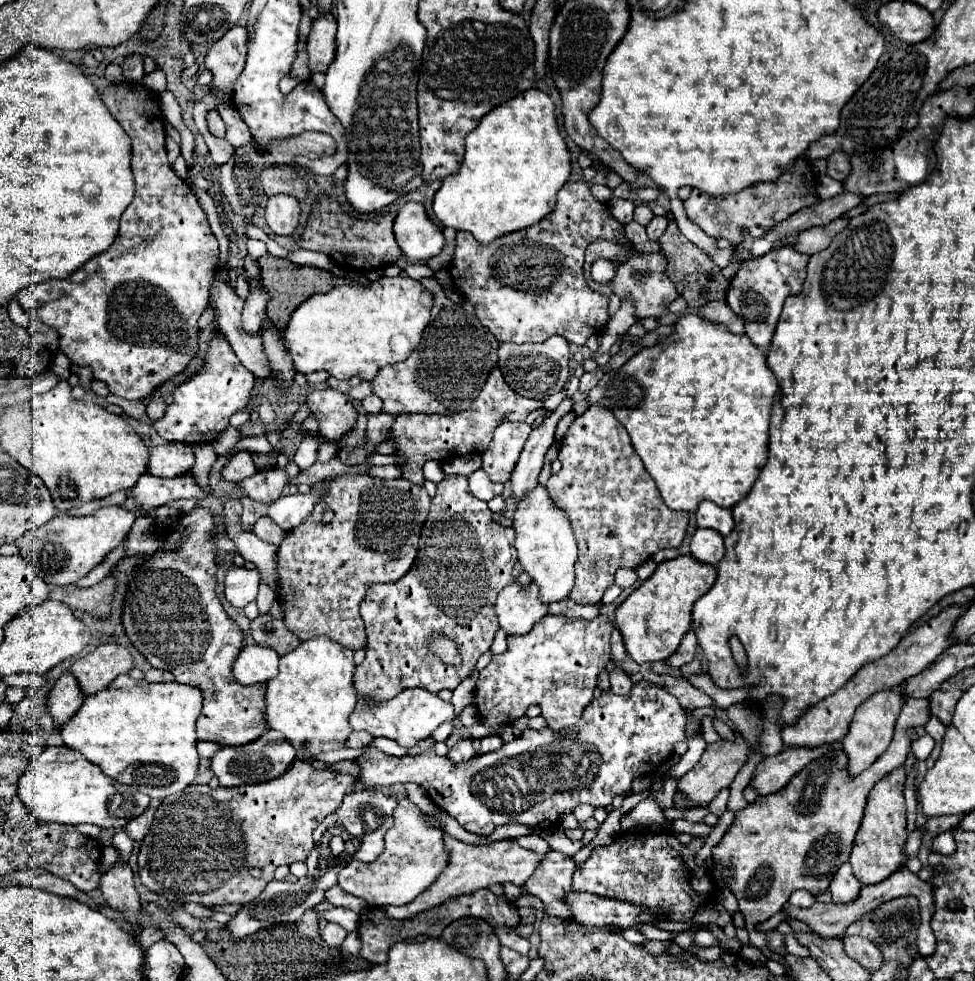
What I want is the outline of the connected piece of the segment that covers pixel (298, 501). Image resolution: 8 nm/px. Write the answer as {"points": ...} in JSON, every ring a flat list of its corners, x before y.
{"points":[[326,478,326,480,322,480,322,482,316,482,312,488,310,488,310,492,308,494,294,494,294,496,282,496,282,498,278,498,276,502,272,502,270,506,268,506,268,516,282,528,282,530,292,530,294,526,298,526,298,524,302,524,304,522,304,518,308,518,310,514,312,514,312,510,314,510,314,506,316,506,316,502,322,498,322,494,326,494,326,490,328,490,328,480,332,480,332,478]]}

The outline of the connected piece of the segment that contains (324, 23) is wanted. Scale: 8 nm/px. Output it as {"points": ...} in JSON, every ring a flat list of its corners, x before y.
{"points":[[318,12,306,40,310,72,326,72,336,52,336,18,332,12]]}

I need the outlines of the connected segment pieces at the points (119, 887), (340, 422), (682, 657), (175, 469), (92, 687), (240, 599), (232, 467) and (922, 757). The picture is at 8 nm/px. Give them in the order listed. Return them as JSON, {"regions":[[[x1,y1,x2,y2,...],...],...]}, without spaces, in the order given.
{"regions":[[[116,860,100,878,100,890,106,904,126,916,132,926,140,926,140,898,134,888,134,872,130,862]],[[336,388,310,390,306,396,306,404,310,414,318,420,320,434,324,438,340,438,356,426,354,406,348,402,346,394]],[[690,630,690,632,684,636,682,644,678,646,678,650,676,650,666,662,668,662,670,666,674,666,674,668,680,668,682,664,686,664,686,662,690,662,690,660,694,658,696,648,698,648,698,638,696,638,696,632]],[[166,442,162,446,150,448,148,456,148,472,154,476,176,476,184,474,192,468,194,454,192,446,180,442]],[[102,644,94,652,82,656,70,666,84,694,94,694,106,688,118,674,128,674,134,668,132,654,118,644]],[[232,566,224,578,224,594,230,604,236,608,244,608,248,602,252,602,258,594,258,584,260,584,258,570,244,568,244,566]],[[238,452,222,470,222,476,226,480,232,480,232,482,240,482,240,480,246,480,250,476,254,476,258,470,256,470,256,464,250,456,250,452]],[[923,726,916,728,918,739,912,742,911,749,915,757,920,761,925,761,933,750,935,742,927,734]]]}

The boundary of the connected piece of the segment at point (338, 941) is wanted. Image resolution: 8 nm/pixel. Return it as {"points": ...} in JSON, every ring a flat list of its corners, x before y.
{"points":[[330,922,330,924,322,930,322,940,324,940,328,946,332,946,332,948,340,948,346,936,348,936,348,932,346,932,342,926,334,924,334,922]]}

